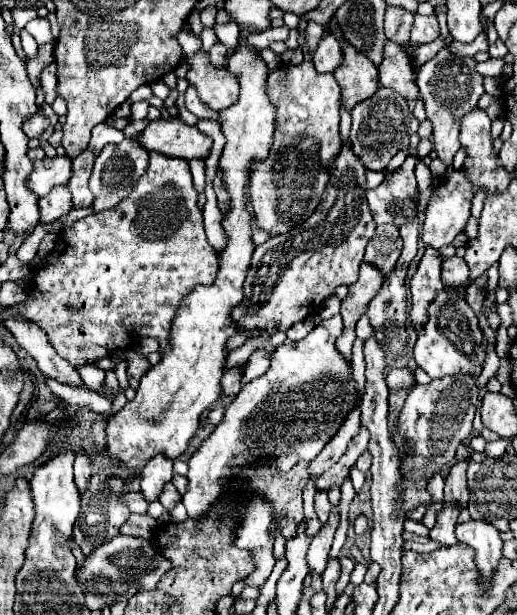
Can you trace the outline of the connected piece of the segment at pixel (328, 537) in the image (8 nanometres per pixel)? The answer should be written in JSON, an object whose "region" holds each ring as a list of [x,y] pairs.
{"region":[[[332,507],[328,521],[324,523],[324,527],[320,529],[320,533],[312,539],[310,549],[308,549],[308,567],[312,573],[322,573],[326,567],[326,559],[328,559],[328,551],[330,545],[334,541],[334,533],[340,525],[340,507]]]}

